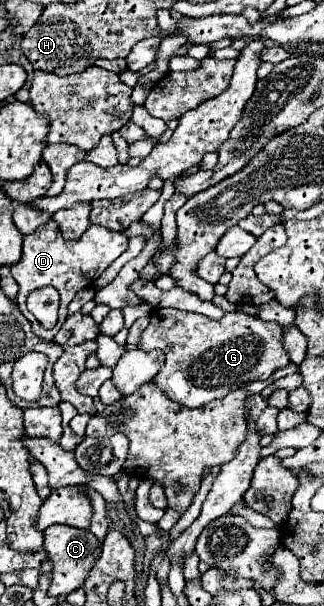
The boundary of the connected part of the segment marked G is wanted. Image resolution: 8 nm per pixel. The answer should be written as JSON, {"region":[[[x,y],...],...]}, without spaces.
{"region":[[[153,309],[149,327],[143,331],[139,347],[161,349],[165,363],[155,383],[169,399],[185,407],[201,407],[225,397],[241,383],[265,381],[275,369],[289,365],[289,355],[281,343],[279,323],[249,317],[241,311],[225,313],[219,321],[179,309]]]}

